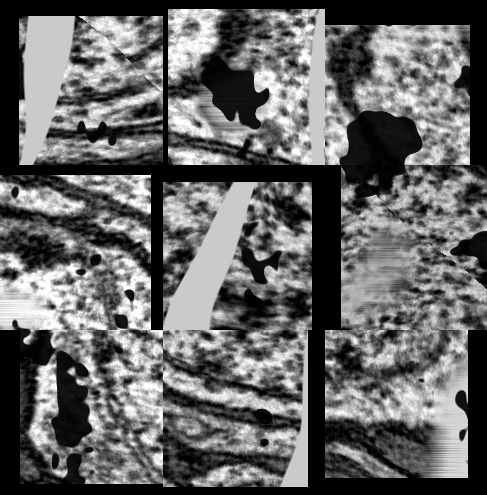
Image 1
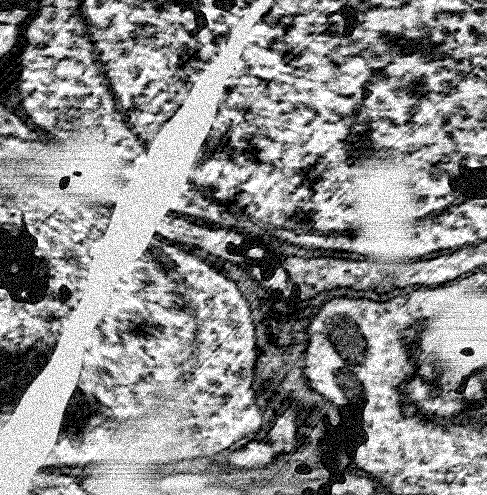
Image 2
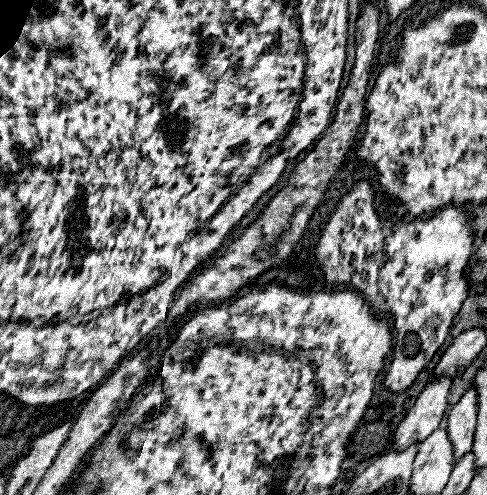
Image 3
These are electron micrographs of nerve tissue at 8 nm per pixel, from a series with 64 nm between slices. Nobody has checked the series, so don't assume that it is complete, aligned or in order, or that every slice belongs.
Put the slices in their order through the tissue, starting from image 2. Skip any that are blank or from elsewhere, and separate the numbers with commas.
2, 3, 1

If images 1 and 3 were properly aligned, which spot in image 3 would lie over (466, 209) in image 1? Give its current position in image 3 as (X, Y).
(98, 107)

